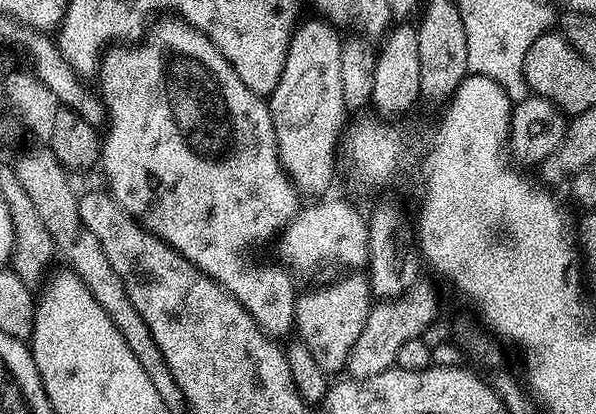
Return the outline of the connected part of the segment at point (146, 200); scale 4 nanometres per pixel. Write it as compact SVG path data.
M161 17L146 30L144 39L132 45L113 45L101 56L99 68L99 94L105 101L105 114L107 126L103 131L101 144L101 158L99 167L105 170L107 190L119 205L132 219L137 220L141 226L147 228L155 237L159 237L167 245L175 248L180 255L187 257L187 261L195 264L207 277L211 277L220 283L226 291L229 291L251 313L253 320L261 326L264 335L274 341L281 341L285 334L294 330L293 314L297 304L298 288L293 288L294 276L284 266L273 263L256 263L249 256L249 247L261 247L264 243L272 244L284 231L285 226L297 216L299 210L299 192L289 180L289 174L283 169L281 158L277 152L277 138L275 137L275 125L271 121L268 102L262 96L256 95L243 81L239 81L239 73L215 49L215 45L199 29L195 29L190 23L180 17Z

